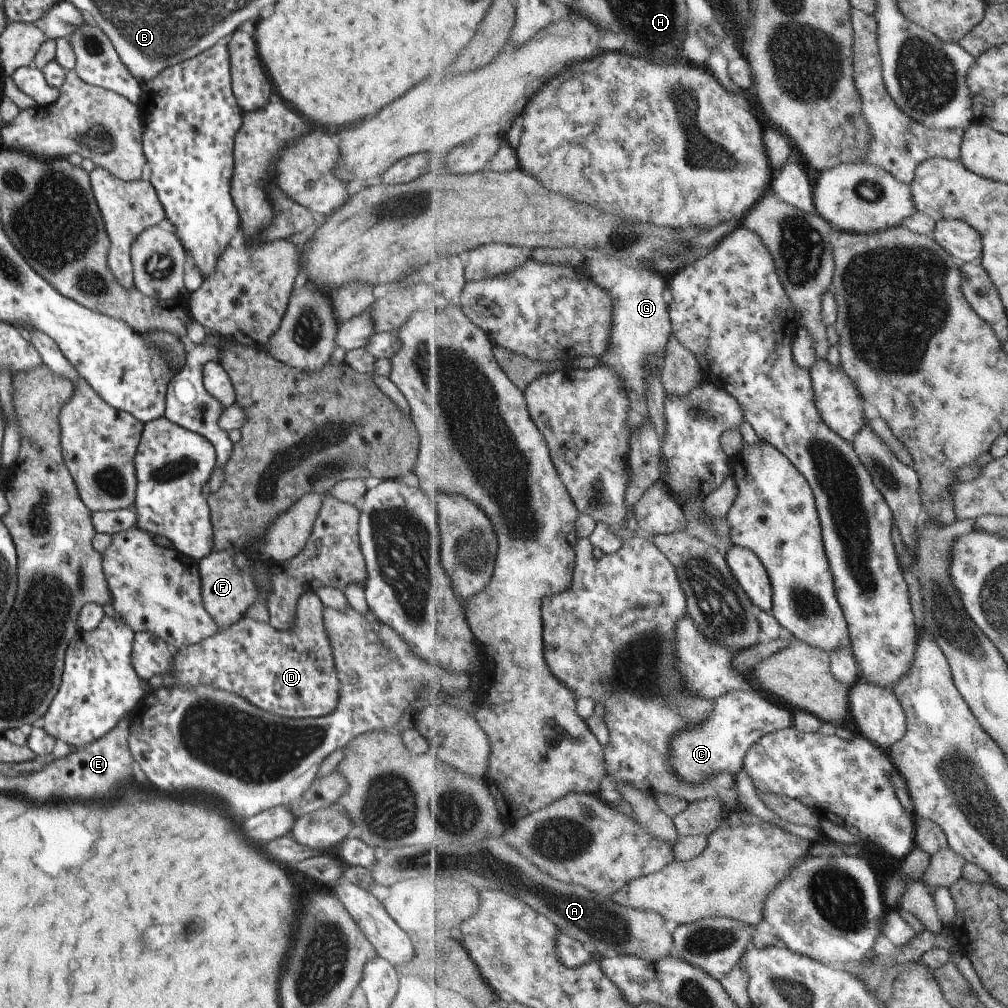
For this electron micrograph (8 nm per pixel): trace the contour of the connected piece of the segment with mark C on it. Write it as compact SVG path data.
M735 691L721 695L716 699L718 700L716 708L712 716L703 725L678 735L676 740L672 742L672 758L670 763L678 772L678 775L681 775L686 781L693 784L706 781L717 773L724 773L725 771L738 776L740 770L745 766L745 755L756 742L775 731L794 726L794 716L791 715L787 708L783 708L781 704L775 704L775 702L763 698L763 696L759 696L755 692Z

